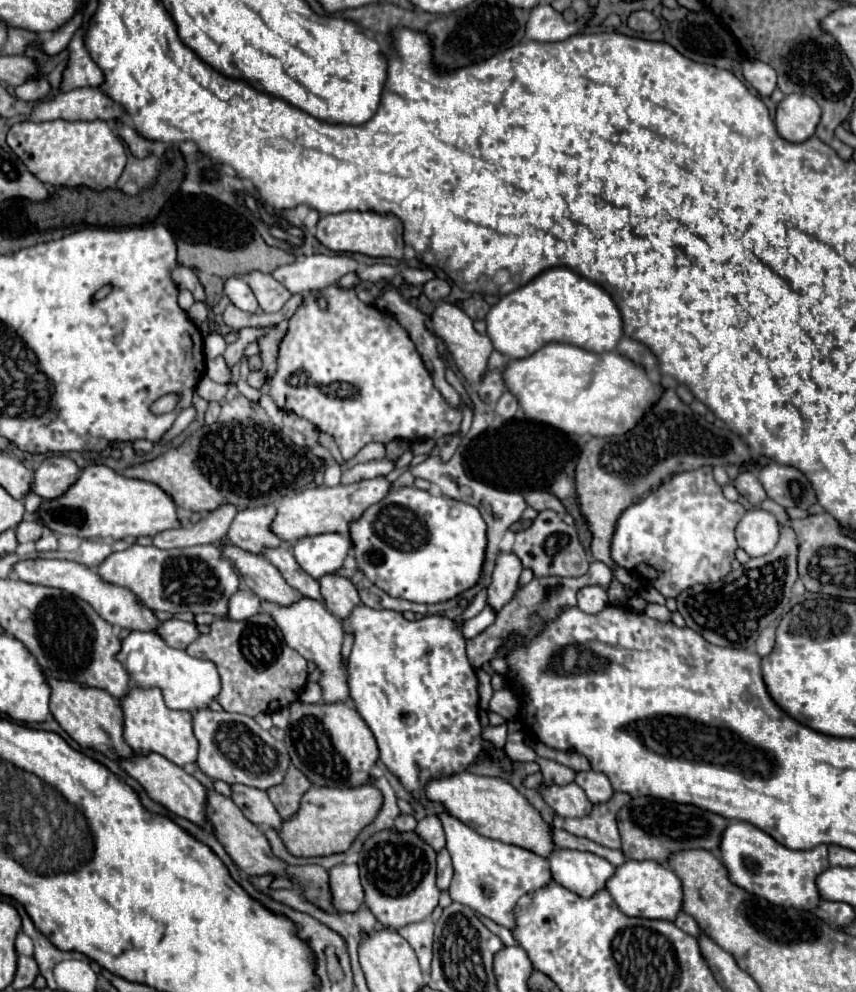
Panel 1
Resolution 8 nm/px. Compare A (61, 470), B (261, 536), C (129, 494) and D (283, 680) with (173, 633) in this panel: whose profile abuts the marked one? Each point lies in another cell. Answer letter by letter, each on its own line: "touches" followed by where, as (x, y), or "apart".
A: apart
B: apart
C: apart
D: touches (192, 641)

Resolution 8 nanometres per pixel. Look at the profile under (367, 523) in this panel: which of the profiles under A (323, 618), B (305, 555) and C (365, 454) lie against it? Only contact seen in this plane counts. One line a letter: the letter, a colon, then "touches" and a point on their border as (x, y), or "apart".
A: apart
B: touches (351, 543)
C: apart

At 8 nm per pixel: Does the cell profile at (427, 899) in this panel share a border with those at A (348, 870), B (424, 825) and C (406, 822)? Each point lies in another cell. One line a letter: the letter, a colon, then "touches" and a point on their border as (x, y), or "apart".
A: touches (360, 882)
B: touches (425, 841)
C: touches (402, 831)

